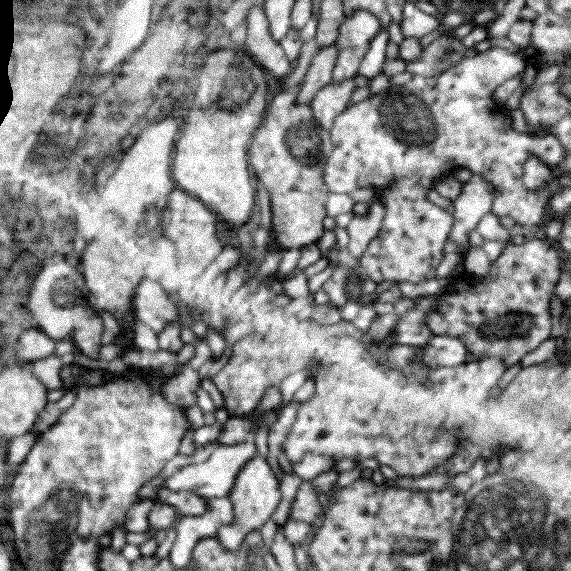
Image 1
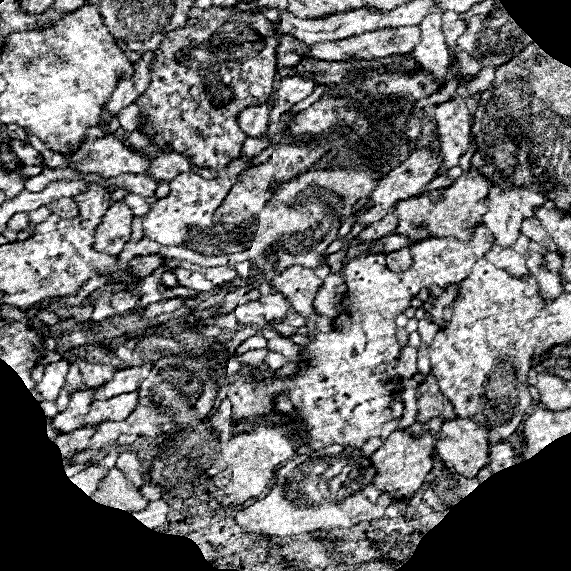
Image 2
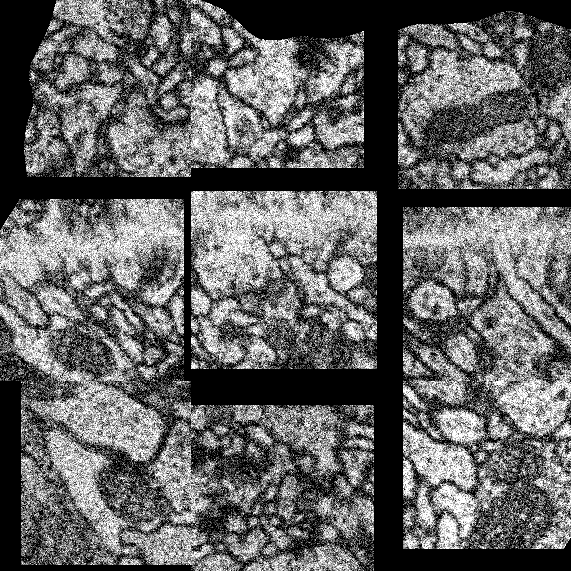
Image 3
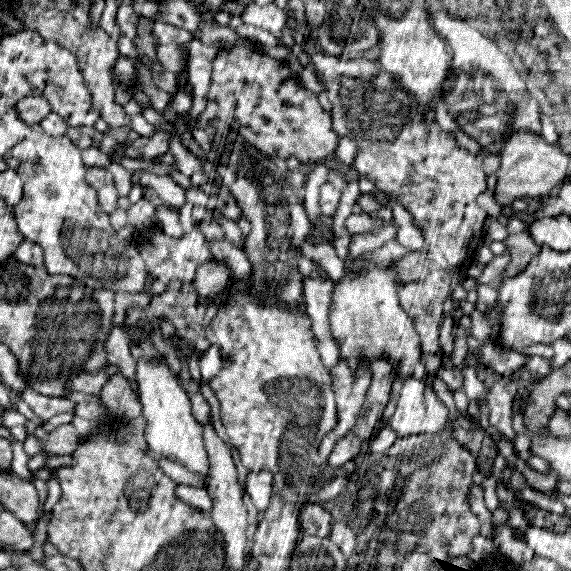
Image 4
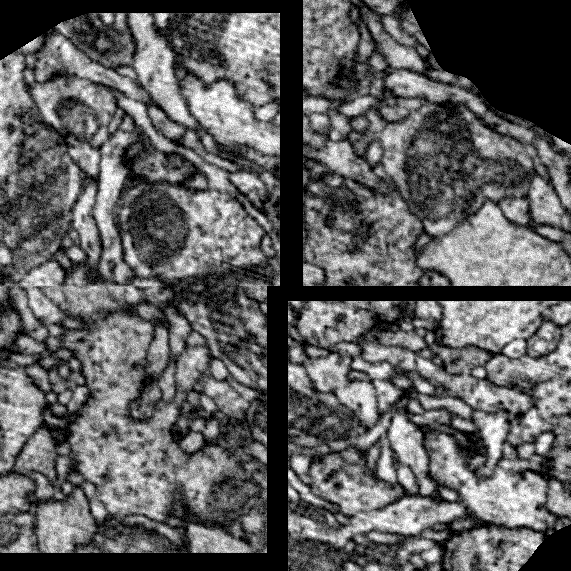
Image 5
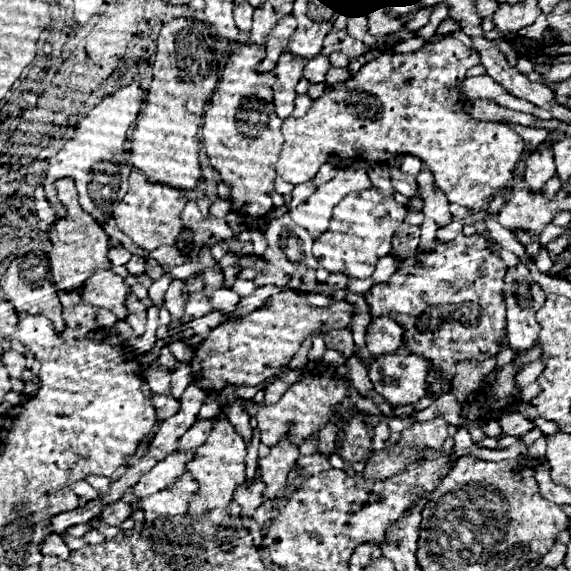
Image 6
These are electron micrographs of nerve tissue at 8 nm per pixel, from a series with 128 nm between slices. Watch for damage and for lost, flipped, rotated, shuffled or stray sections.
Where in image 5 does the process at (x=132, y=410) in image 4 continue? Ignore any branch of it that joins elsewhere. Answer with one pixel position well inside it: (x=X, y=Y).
(x=372, y=154)

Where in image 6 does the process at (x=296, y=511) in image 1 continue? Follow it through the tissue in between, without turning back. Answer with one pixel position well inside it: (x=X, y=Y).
(x=273, y=470)

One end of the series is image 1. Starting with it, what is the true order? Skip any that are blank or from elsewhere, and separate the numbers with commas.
1, 6, 3, 2, 5, 4

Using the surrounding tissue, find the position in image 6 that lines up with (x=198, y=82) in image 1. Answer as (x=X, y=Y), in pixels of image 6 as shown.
(x=152, y=62)

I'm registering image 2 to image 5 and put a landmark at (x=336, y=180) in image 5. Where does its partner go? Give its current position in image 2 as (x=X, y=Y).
(x=247, y=25)

